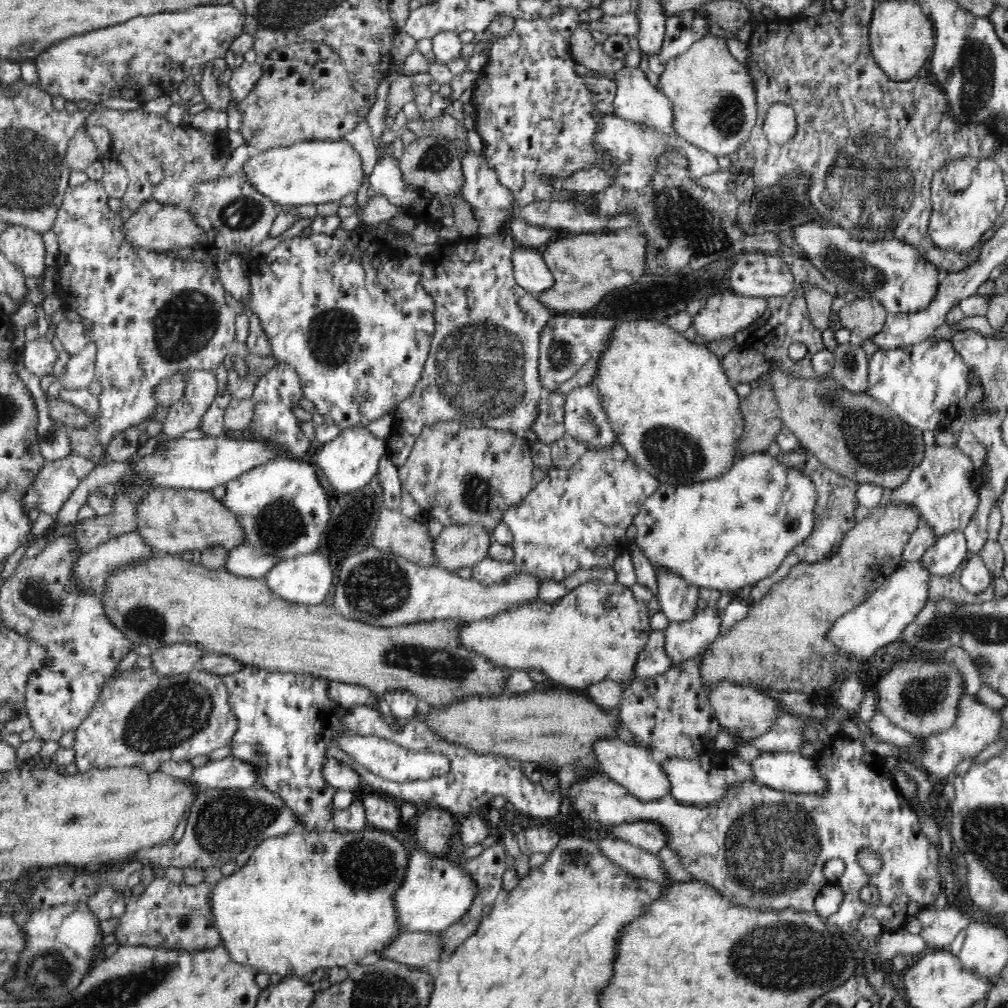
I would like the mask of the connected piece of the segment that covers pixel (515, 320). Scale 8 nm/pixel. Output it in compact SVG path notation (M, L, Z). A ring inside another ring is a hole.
M490 234L490 236L478 235L473 239L466 239L464 241L454 241L449 244L439 245L431 255L423 259L423 264L427 270L420 274L420 280L418 284L422 285L424 291L432 297L434 303L434 312L432 312L432 318L434 319L434 330L428 356L424 368L421 372L421 376L414 384L414 391L400 404L397 404L396 410L394 410L394 423L392 424L392 430L386 438L387 455L390 460L398 468L403 466L412 451L414 442L418 439L418 436L423 432L423 429L430 424L445 421L457 421L466 427L486 427L494 430L502 430L514 434L522 434L532 429L534 422L537 418L537 409L540 398L545 393L538 374L538 336L544 328L544 324L550 320L553 312L548 307L544 307L538 297L533 295L530 291L520 286L513 275L512 268L512 256L511 252L514 252L516 247L515 239L508 234Z

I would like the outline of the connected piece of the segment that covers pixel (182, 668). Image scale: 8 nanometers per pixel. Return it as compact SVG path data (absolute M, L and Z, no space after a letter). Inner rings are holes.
M176 643L152 649L152 670L159 676L190 673L198 669L198 660L206 652L196 645Z

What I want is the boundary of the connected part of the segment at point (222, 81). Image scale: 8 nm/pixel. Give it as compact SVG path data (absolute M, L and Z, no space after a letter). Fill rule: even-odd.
M224 58L212 60L203 66L200 72L202 75L200 92L208 108L226 111L230 103L228 80L230 80L231 71Z

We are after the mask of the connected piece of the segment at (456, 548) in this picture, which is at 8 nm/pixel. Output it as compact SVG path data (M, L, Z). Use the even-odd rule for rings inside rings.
M472 526L444 527L432 543L434 566L456 573L460 568L472 568L488 557L493 538L484 528Z

